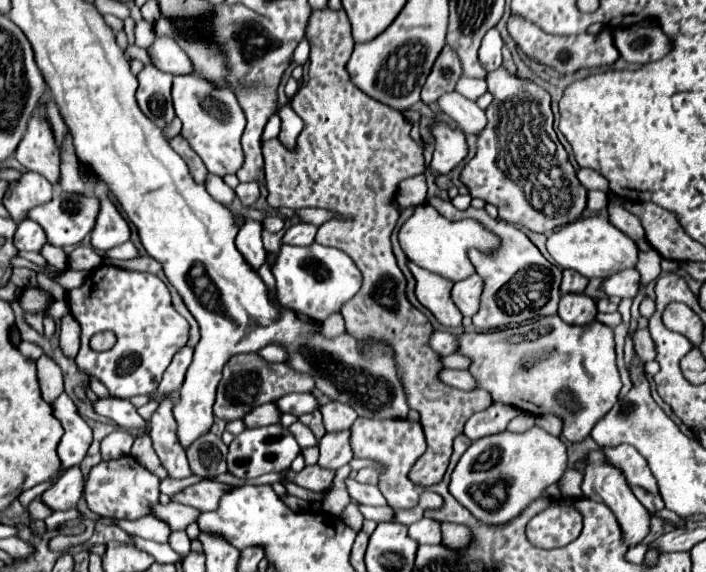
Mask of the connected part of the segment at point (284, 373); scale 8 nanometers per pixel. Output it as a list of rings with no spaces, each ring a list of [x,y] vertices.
[[[256,352],[236,354],[226,362],[222,370],[222,380],[218,384],[218,394],[214,404],[214,416],[222,418],[224,422],[238,420],[244,418],[252,408],[260,404],[274,402],[292,392],[312,392],[312,390],[314,390],[314,378],[310,374],[294,372],[286,362],[268,364]]]

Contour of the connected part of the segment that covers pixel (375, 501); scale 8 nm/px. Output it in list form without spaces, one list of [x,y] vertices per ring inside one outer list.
[[[346,478],[344,482],[346,482],[346,490],[352,500],[360,504],[368,504],[368,506],[386,506],[386,498],[378,490],[378,486],[364,486],[356,482],[354,478]]]

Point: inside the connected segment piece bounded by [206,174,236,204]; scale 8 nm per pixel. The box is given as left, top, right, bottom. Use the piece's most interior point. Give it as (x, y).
(219, 190)

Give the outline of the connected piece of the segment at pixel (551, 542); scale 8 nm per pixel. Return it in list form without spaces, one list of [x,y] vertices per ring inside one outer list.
[[[552,506],[536,514],[528,526],[526,536],[534,546],[540,548],[558,548],[570,544],[580,536],[582,518],[570,506]]]

